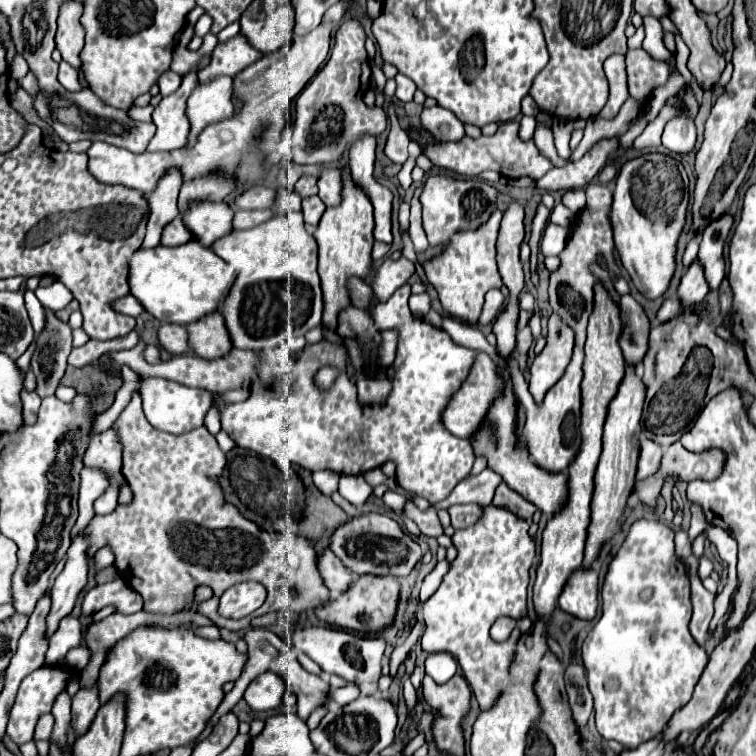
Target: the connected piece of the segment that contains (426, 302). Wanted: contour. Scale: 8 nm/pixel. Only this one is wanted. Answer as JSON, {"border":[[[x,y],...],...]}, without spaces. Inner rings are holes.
{"border":[[[412,294],[410,296],[410,310],[426,314],[430,310],[430,298],[428,298],[428,294]]]}

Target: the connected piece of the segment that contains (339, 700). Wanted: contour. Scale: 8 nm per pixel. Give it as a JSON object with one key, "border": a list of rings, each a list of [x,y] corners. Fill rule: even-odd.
{"border":[[[342,686],[332,691],[332,700],[340,706],[350,704],[359,697],[359,689],[356,686]]]}

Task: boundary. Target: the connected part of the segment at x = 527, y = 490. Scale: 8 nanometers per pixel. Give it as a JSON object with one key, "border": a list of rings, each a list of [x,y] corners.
{"border":[[[506,384],[504,396],[500,400],[496,400],[496,404],[492,404],[492,412],[488,412],[488,420],[484,422],[484,428],[480,428],[480,432],[472,440],[474,454],[488,456],[488,466],[492,470],[496,470],[512,490],[516,490],[524,500],[528,500],[536,508],[540,508],[548,518],[556,516],[556,512],[560,512],[564,508],[564,504],[568,502],[568,474],[566,472],[548,474],[548,472],[536,468],[536,464],[530,460],[528,452],[516,448],[516,444],[518,444],[516,398]]]}

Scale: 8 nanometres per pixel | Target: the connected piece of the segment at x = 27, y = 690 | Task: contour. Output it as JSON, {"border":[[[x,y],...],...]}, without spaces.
{"border":[[[42,666],[38,670],[34,670],[30,676],[26,676],[20,684],[20,690],[18,690],[18,696],[16,696],[16,702],[10,710],[10,722],[8,722],[8,730],[6,734],[20,746],[20,744],[26,744],[34,738],[34,726],[38,722],[38,718],[46,712],[50,712],[52,704],[54,704],[54,698],[66,688],[68,684],[68,676],[72,672],[60,668],[60,666]]]}

